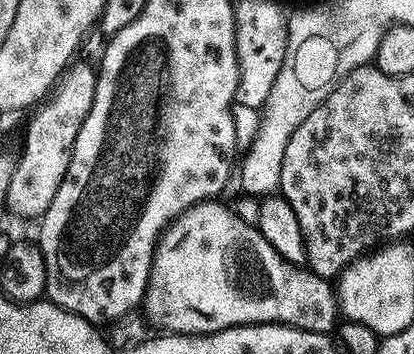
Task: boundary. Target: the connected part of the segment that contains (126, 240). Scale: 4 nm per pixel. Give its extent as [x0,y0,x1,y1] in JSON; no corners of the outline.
[39,17,239,327]

